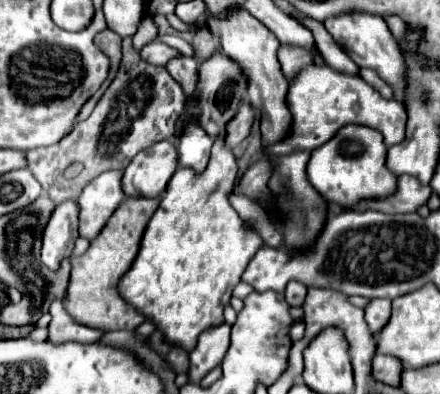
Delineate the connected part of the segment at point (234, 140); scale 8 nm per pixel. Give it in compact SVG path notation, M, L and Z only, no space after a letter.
M242 102L240 108L238 108L238 114L226 124L226 134L224 134L224 144L226 148L234 148L238 146L250 132L250 126L252 126L252 120L254 120L254 110L250 108L250 104Z

